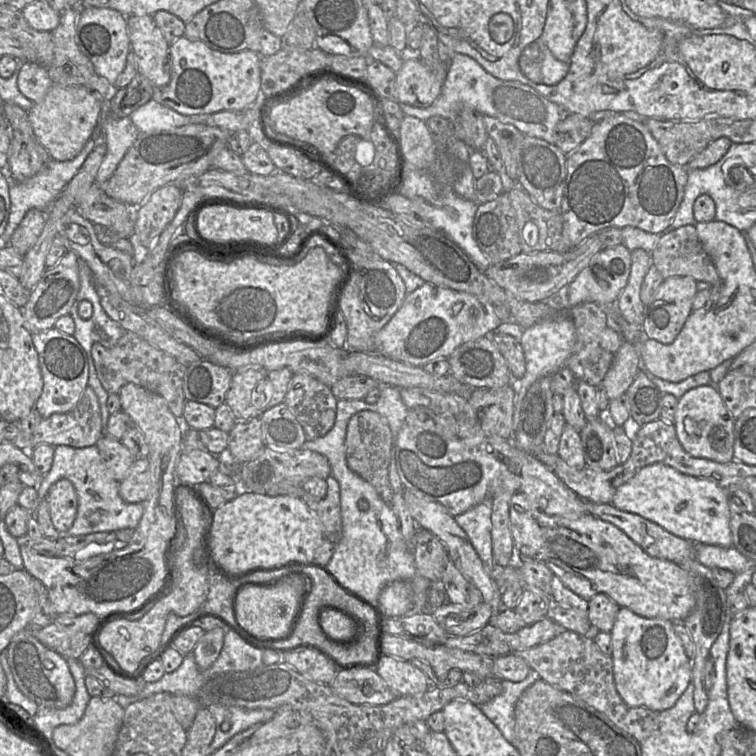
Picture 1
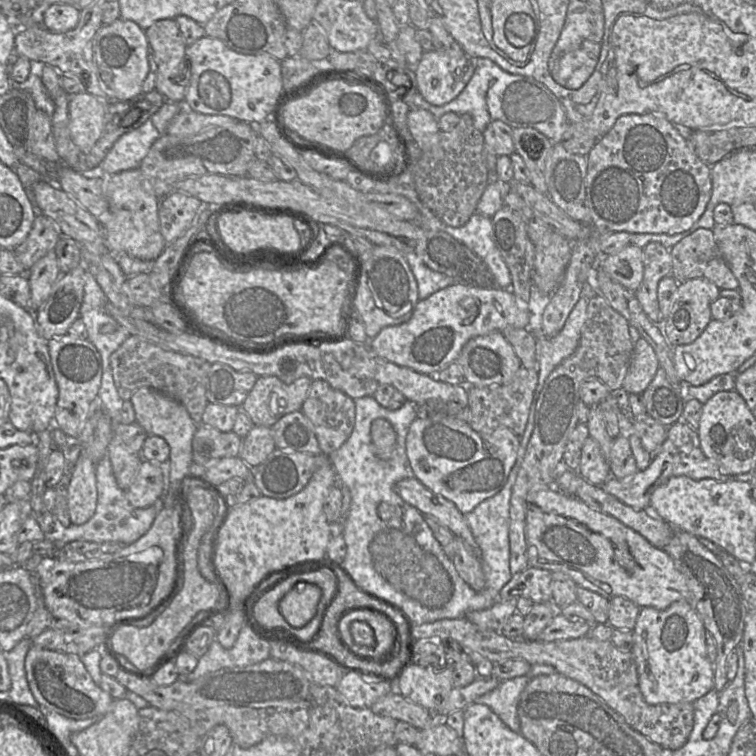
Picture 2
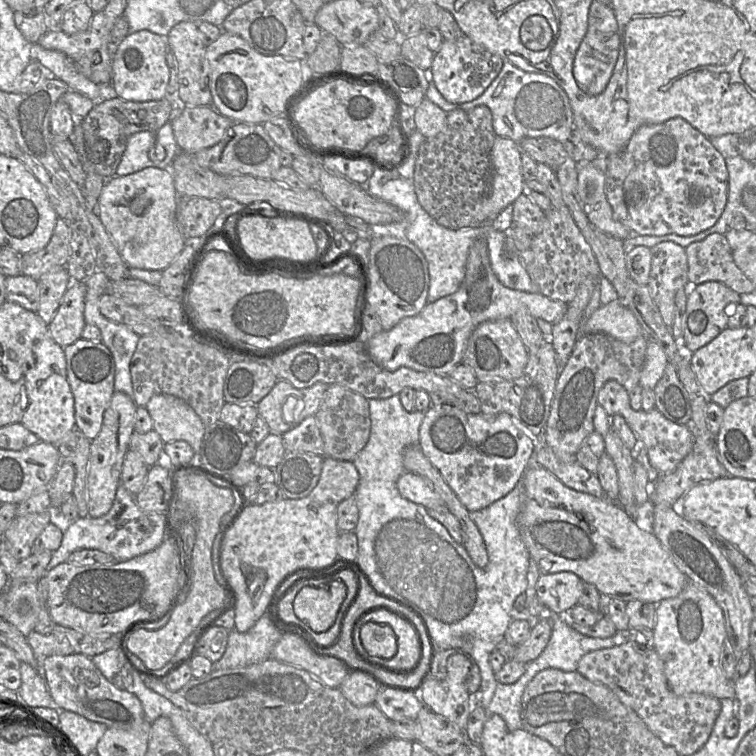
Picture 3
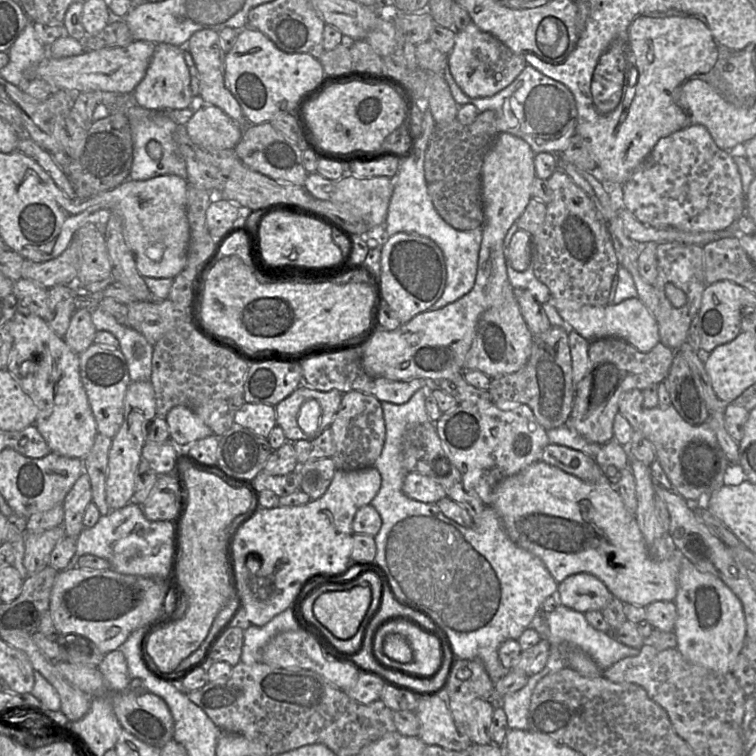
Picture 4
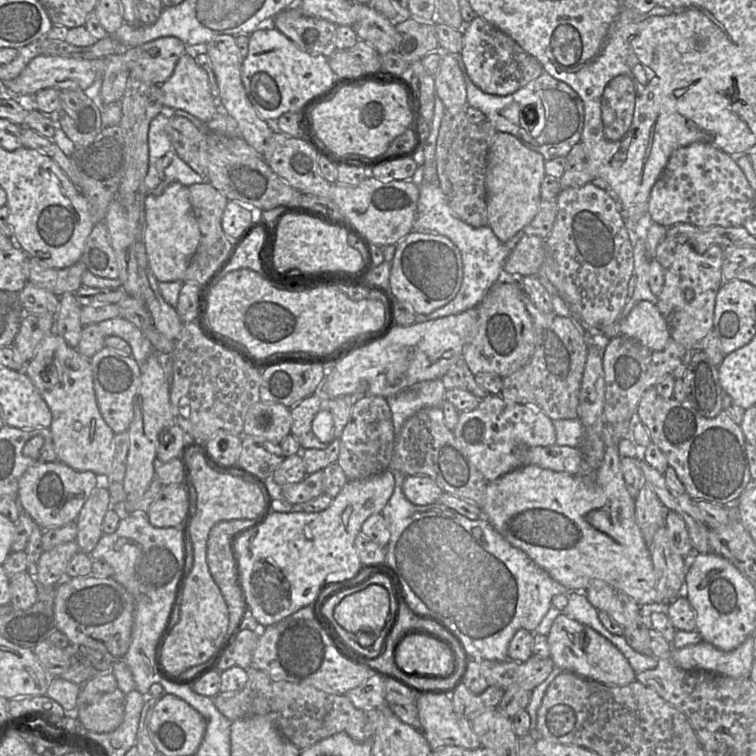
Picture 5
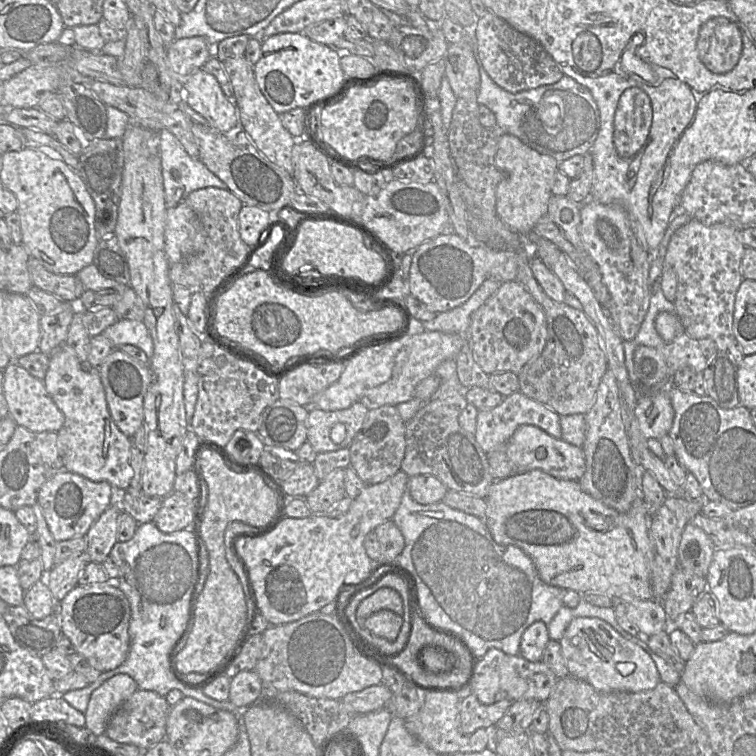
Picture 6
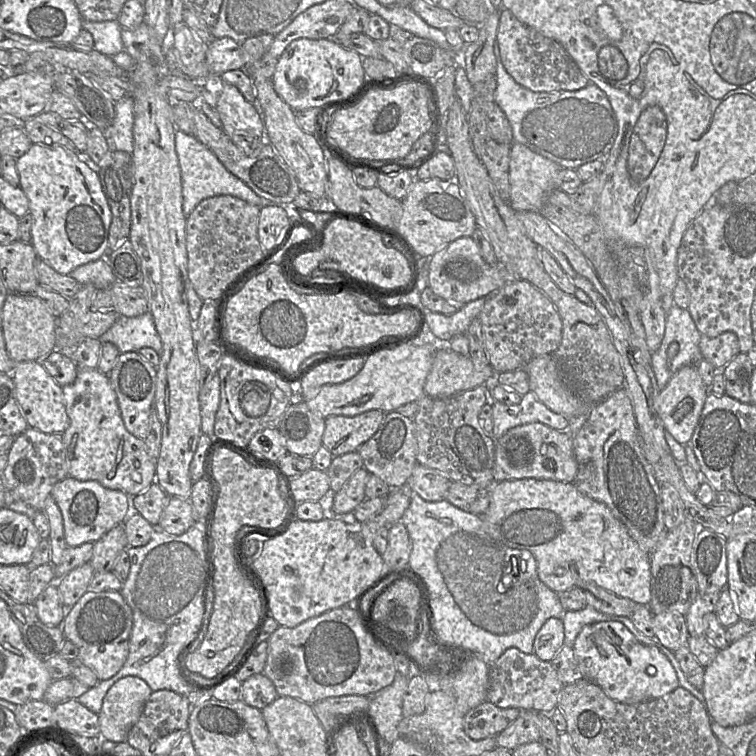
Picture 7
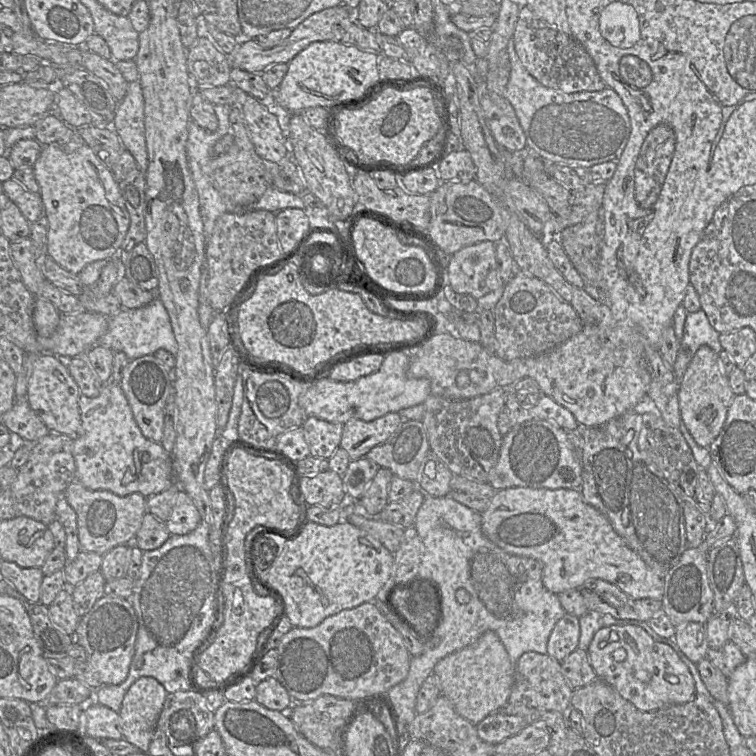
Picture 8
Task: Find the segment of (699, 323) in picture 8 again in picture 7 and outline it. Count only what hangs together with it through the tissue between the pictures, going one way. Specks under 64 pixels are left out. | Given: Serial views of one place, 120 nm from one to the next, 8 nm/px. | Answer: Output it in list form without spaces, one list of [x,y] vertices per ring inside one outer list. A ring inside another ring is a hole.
[[[677,305],[672,306],[666,315],[666,328],[661,346],[667,346],[668,352],[672,343],[679,345],[677,354],[668,362],[673,373],[704,360],[699,349],[700,338],[701,334],[689,311]]]

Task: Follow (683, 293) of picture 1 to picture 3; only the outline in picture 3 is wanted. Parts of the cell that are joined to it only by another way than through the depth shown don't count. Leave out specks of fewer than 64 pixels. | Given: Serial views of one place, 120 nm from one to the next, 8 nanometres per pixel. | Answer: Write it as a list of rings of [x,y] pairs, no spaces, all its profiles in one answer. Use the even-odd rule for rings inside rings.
[[[709,281],[689,288],[685,311],[681,317],[681,330],[685,346],[690,351],[705,346],[728,327],[728,316],[725,313],[728,304],[741,304],[740,294],[723,283]]]

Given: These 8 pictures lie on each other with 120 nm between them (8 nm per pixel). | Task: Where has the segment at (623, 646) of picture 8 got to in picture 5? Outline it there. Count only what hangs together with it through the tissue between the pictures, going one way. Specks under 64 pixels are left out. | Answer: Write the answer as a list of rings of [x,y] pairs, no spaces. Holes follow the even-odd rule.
[[[564,615],[558,616],[546,636],[554,665],[586,679],[603,684],[625,686],[636,681],[636,672],[623,653],[589,626]]]

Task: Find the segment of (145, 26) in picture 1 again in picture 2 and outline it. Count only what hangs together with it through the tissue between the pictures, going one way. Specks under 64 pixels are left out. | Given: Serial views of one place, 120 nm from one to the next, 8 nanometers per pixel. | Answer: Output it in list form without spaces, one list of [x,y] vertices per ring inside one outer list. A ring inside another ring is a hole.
[[[175,19],[159,20],[144,31],[152,57],[156,63],[156,89],[175,102],[183,102],[191,73],[190,64],[185,53],[187,45],[177,22]]]

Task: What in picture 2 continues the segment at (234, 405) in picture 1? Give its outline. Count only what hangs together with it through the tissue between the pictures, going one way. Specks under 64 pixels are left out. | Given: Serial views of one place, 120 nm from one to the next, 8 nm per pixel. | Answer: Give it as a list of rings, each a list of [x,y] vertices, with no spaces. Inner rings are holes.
[[[274,376],[258,377],[240,409],[248,414],[255,426],[270,428],[284,415],[301,410],[311,382],[308,377],[301,377],[291,384],[286,384]]]

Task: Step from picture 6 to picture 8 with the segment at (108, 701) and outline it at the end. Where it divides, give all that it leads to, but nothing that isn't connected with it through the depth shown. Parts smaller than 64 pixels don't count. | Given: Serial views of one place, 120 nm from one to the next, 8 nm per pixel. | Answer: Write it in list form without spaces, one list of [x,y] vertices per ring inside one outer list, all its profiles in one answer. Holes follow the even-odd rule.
[[[140,677],[131,684],[118,711],[123,740],[148,752],[167,694],[153,677]]]

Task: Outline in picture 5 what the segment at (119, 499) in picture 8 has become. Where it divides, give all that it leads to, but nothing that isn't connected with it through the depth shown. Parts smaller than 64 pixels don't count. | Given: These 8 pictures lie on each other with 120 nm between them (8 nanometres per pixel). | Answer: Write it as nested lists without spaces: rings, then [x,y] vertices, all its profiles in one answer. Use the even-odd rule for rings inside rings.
[[[60,461],[29,467],[20,478],[17,502],[41,528],[58,528],[75,522],[91,492],[104,485],[104,478],[90,471],[77,471]]]

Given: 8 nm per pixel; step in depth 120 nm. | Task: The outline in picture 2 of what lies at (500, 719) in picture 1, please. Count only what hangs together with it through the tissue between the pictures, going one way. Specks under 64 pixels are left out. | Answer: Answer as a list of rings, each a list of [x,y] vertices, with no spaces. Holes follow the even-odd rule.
[[[531,665],[531,670],[526,675],[501,681],[495,689],[479,698],[476,703],[488,706],[510,730],[520,733],[518,705],[522,692],[532,678],[554,673],[557,671],[551,665]]]

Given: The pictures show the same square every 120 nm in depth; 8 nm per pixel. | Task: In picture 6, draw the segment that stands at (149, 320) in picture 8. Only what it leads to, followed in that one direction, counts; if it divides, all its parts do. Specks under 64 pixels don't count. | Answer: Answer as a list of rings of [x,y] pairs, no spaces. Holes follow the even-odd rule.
[[[118,319],[102,334],[110,340],[115,348],[130,344],[143,350],[149,360],[153,356],[153,341],[143,321]]]

